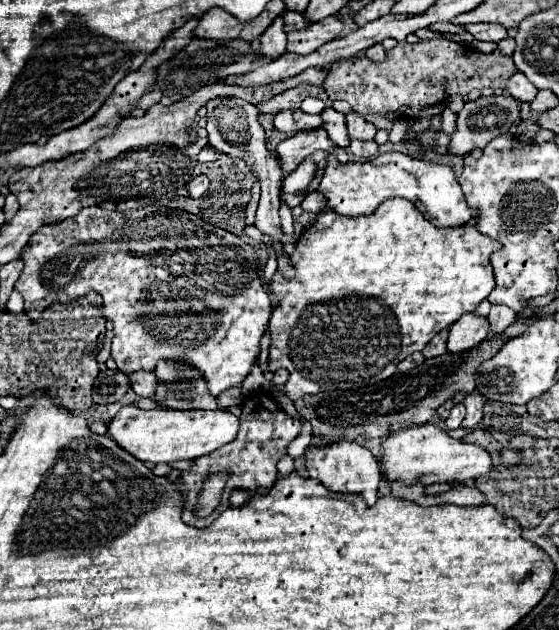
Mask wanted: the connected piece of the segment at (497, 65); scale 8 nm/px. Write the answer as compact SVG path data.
M439 38L417 44L399 42L387 52L383 62L373 62L365 56L333 62L329 64L323 88L331 100L345 100L363 116L385 116L387 112L393 112L401 118L411 118L417 116L423 106L443 102L453 94L467 96L473 88L505 88L505 78L513 72L517 72L513 60L499 50L483 54L453 40Z

